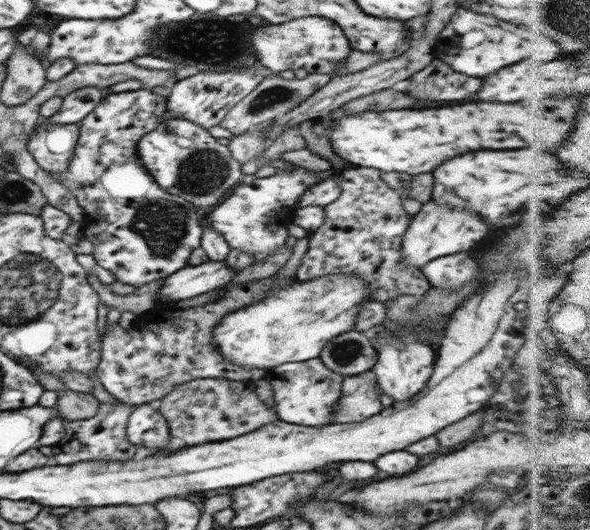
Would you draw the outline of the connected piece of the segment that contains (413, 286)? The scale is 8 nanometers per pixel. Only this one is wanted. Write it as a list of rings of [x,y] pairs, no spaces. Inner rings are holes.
[[[356,166],[354,169],[338,172],[338,176],[338,185],[342,189],[340,197],[324,206],[326,218],[310,236],[306,253],[295,270],[294,280],[314,280],[327,274],[357,274],[369,284],[372,301],[383,303],[400,295],[423,295],[431,287],[429,280],[417,266],[407,266],[401,262],[404,233],[413,218],[408,217],[408,211],[404,211],[403,199],[398,190],[384,183],[382,172],[378,169]]]

